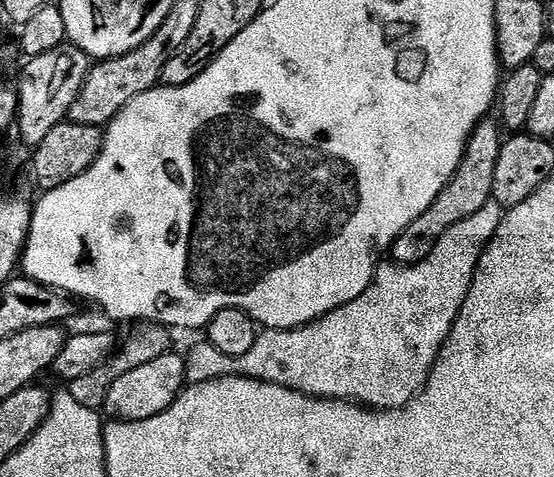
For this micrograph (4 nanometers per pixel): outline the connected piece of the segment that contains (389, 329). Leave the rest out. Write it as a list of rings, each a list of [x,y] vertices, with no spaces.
[[[488,201],[482,211],[474,211],[470,219],[462,219],[462,223],[450,227],[450,231],[438,239],[434,251],[430,251],[422,263],[381,264],[372,276],[370,287],[366,287],[358,299],[297,329],[264,329],[244,355],[234,357],[223,354],[207,339],[201,340],[201,345],[194,346],[184,357],[185,378],[193,385],[201,385],[219,377],[249,377],[255,381],[281,385],[305,397],[347,401],[373,411],[403,410],[418,396],[432,374],[440,348],[450,335],[452,324],[470,291],[480,257],[492,242],[492,236],[498,231],[504,215],[505,210],[497,201]]]

